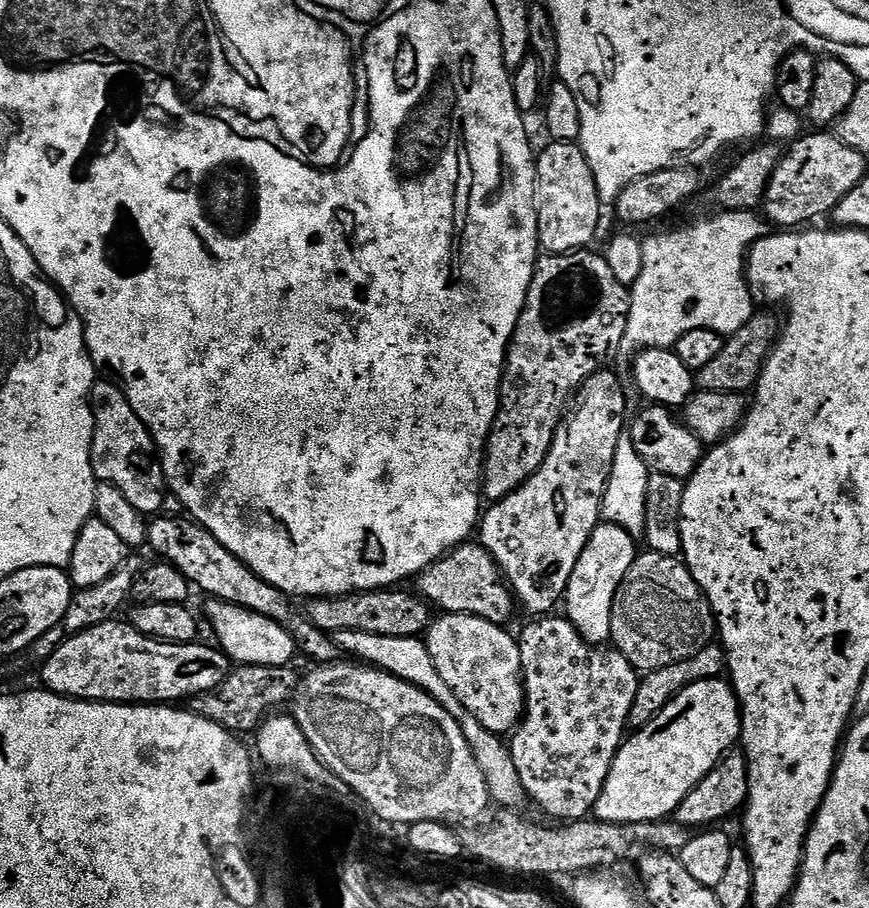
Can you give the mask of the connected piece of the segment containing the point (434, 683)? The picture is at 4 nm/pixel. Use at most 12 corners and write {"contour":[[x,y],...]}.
{"contour":[[335,633],[341,653],[428,692],[458,722],[488,799],[529,807],[512,749],[442,682],[420,638]]}

